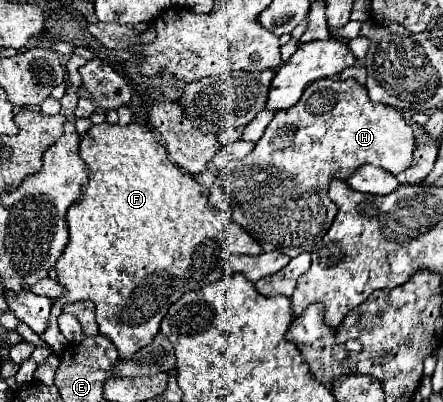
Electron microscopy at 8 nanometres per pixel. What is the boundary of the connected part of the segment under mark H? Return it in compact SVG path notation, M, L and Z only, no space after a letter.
M322 78L312 82L304 90L296 106L280 110L272 118L268 128L264 130L264 136L256 142L256 148L244 160L216 174L216 182L212 184L210 194L212 190L222 190L228 206L232 208L234 222L242 226L252 238L256 238L264 252L278 250L294 258L300 252L312 250L312 246L320 242L320 234L324 236L328 232L336 216L336 206L328 198L330 180L334 178L346 180L348 174L354 174L364 164L380 166L396 176L398 172L410 166L412 152L414 152L412 128L398 114L398 110L374 104L368 98L364 86L358 84L354 78L348 80Z

